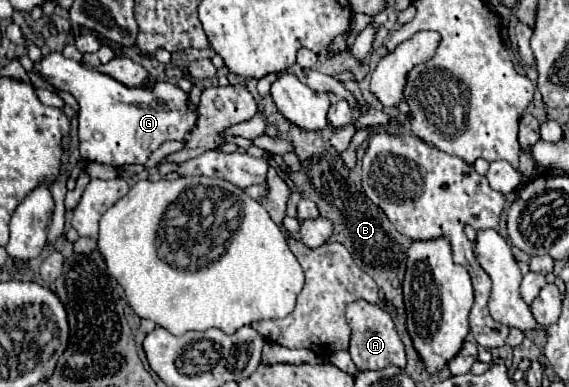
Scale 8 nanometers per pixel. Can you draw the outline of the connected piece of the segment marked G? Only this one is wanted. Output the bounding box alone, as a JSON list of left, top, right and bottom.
[36,53,198,167]

